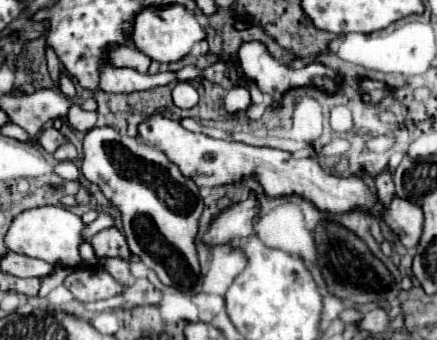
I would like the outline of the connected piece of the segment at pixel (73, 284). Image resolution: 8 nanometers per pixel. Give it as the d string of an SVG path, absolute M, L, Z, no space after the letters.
M79 266L67 278L65 286L79 302L107 300L123 292L123 284L117 282L107 270L97 266Z

